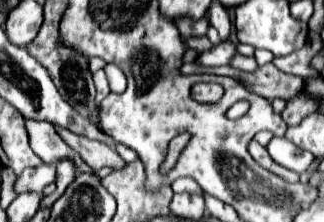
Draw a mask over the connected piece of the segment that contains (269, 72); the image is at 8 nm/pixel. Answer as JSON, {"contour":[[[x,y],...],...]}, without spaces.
{"contour":[[[189,63],[182,65],[183,74],[194,73],[221,73],[221,75],[231,75],[233,79],[241,81],[249,91],[265,97],[265,99],[291,99],[295,95],[299,95],[303,91],[303,79],[301,77],[293,77],[287,73],[281,73],[273,63],[259,67],[255,73],[245,73],[239,69],[233,69],[232,66],[219,67],[203,67],[197,63]]]}

